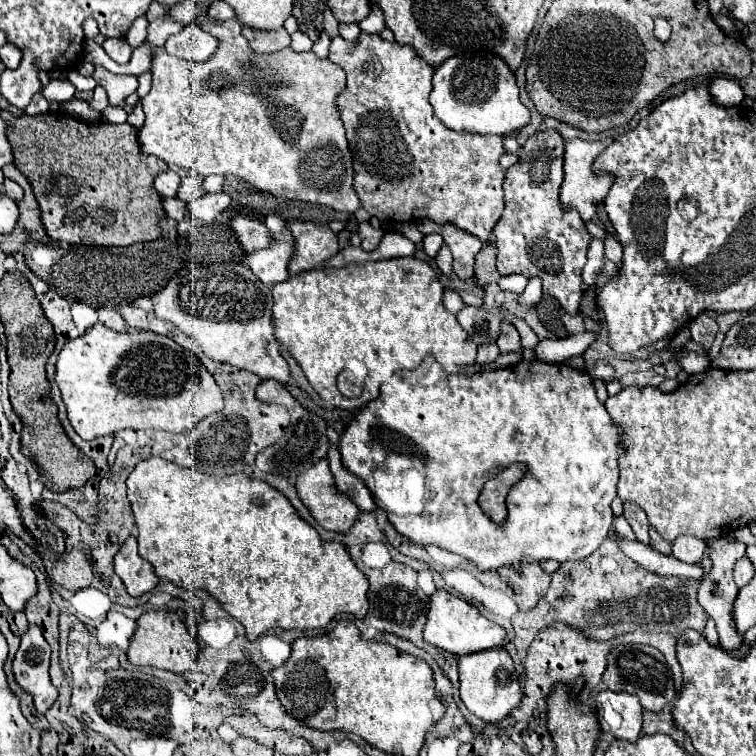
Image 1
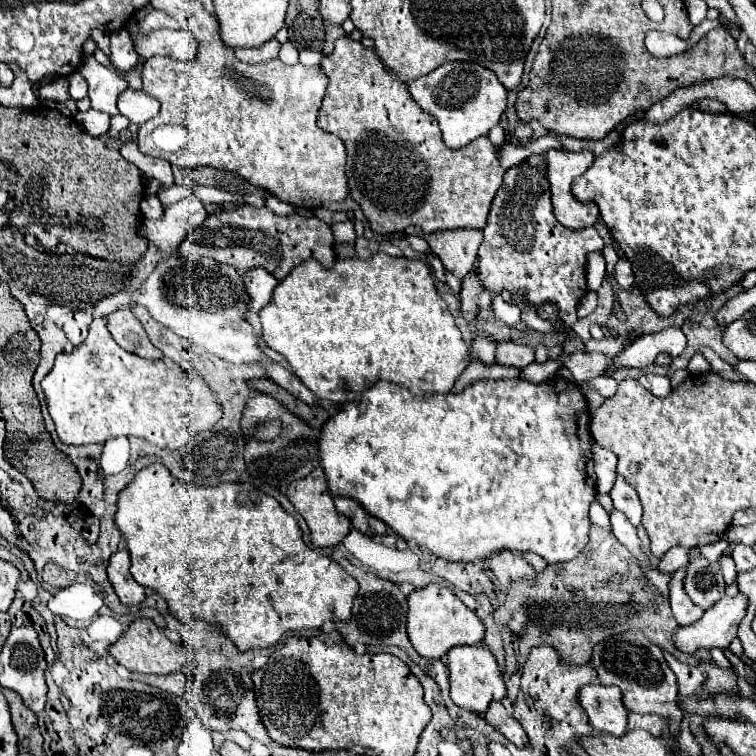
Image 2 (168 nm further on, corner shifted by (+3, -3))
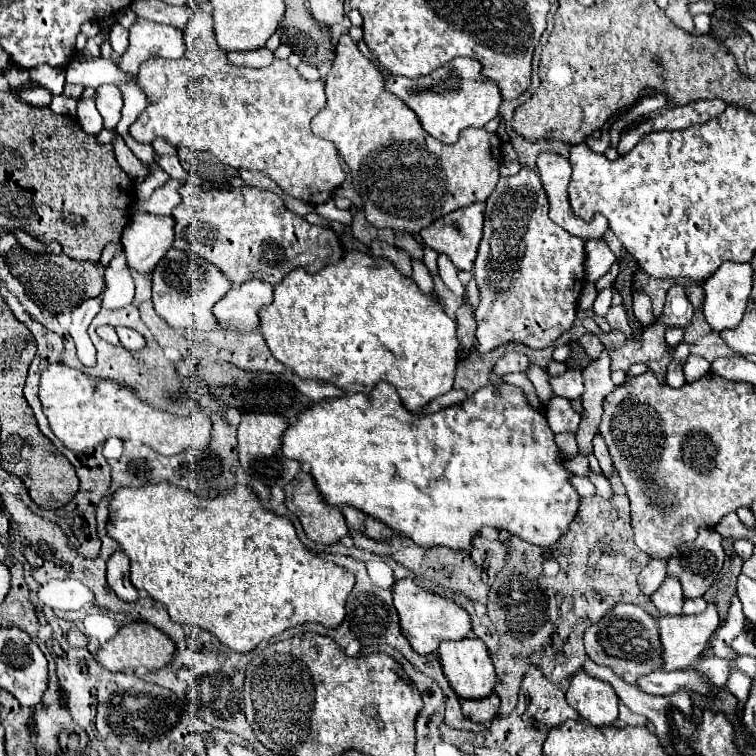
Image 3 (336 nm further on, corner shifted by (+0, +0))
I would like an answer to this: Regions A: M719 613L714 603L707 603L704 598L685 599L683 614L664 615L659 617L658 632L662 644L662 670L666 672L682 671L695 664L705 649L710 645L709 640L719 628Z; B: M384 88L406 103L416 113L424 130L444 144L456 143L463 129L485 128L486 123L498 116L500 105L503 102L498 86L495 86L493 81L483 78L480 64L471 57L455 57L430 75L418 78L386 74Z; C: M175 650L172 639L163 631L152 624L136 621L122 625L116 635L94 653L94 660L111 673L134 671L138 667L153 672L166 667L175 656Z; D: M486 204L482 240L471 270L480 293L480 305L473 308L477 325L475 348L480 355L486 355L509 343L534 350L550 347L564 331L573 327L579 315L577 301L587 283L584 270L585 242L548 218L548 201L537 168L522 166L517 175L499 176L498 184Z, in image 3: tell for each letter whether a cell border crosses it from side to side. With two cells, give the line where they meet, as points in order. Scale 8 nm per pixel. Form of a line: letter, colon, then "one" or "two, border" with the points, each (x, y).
A: two, border (707, 603), (702, 612), (689, 615), (683, 614)
B: one
C: one
D: one

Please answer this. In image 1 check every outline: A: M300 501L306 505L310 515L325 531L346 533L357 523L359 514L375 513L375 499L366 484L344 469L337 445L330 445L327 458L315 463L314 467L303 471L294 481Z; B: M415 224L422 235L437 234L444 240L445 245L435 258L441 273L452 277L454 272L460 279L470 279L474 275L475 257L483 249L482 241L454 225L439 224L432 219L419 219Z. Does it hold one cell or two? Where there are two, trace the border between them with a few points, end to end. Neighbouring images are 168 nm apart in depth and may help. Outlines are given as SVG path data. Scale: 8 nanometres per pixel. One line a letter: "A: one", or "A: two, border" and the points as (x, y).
A: two, border (327, 458), (329, 470), (333, 476), (334, 489), (348, 497), (361, 512)
B: two, border (445, 245), (449, 248), (452, 257), (453, 271)

